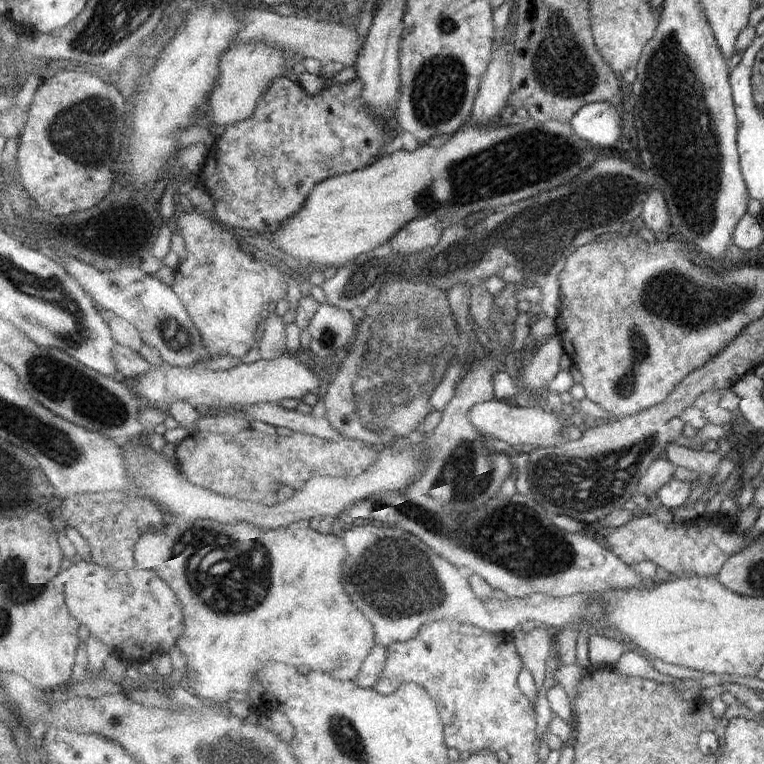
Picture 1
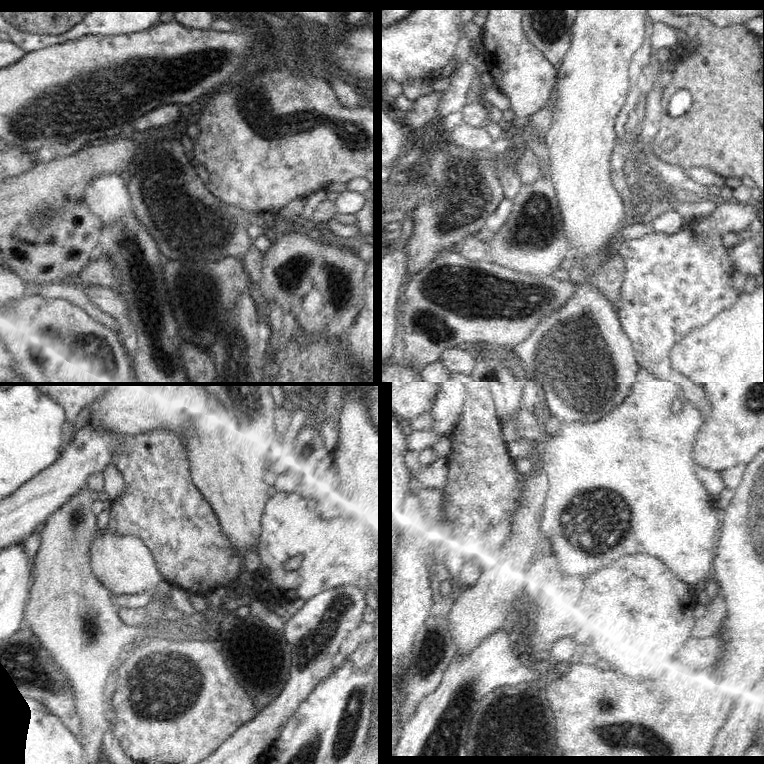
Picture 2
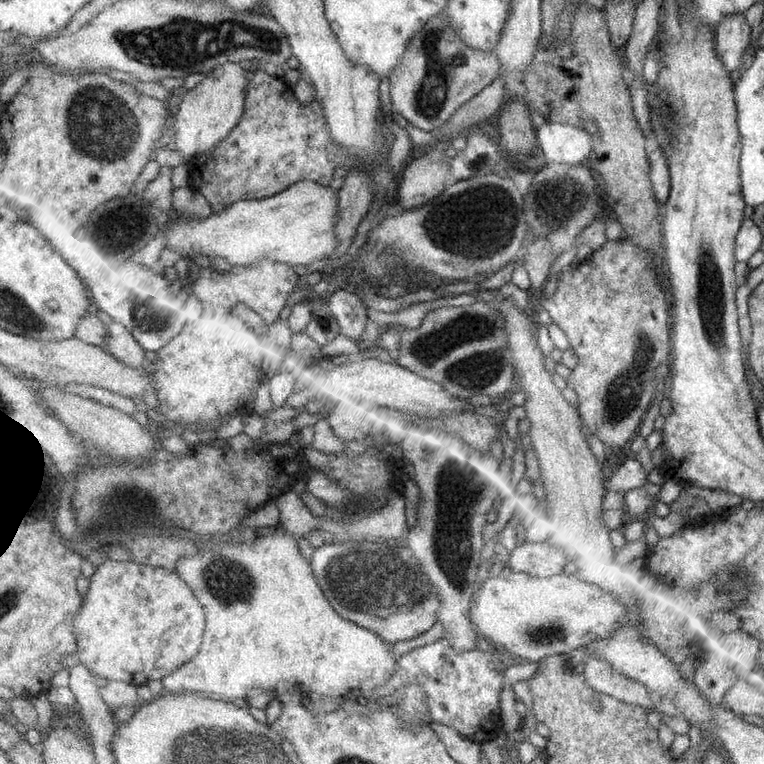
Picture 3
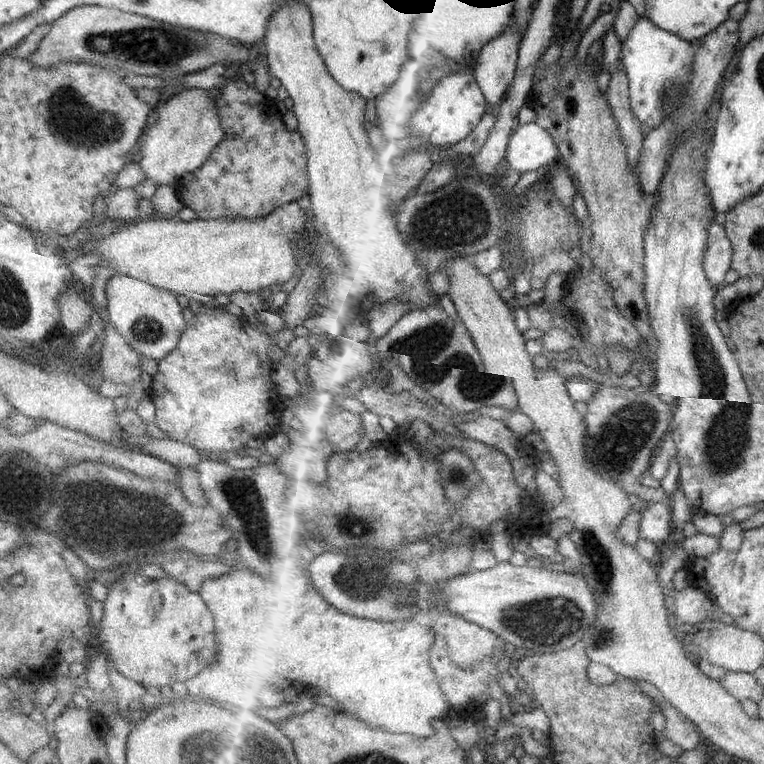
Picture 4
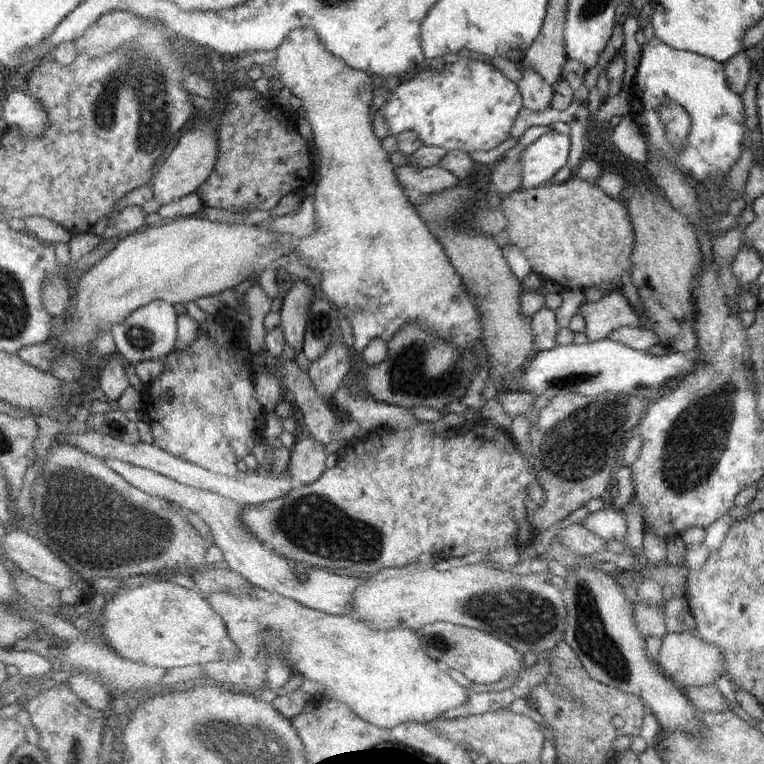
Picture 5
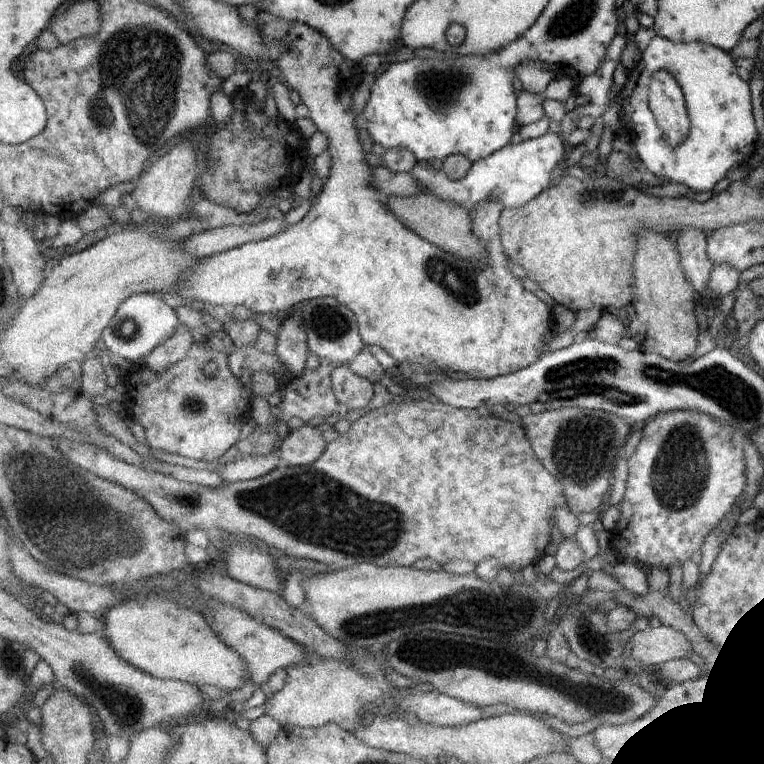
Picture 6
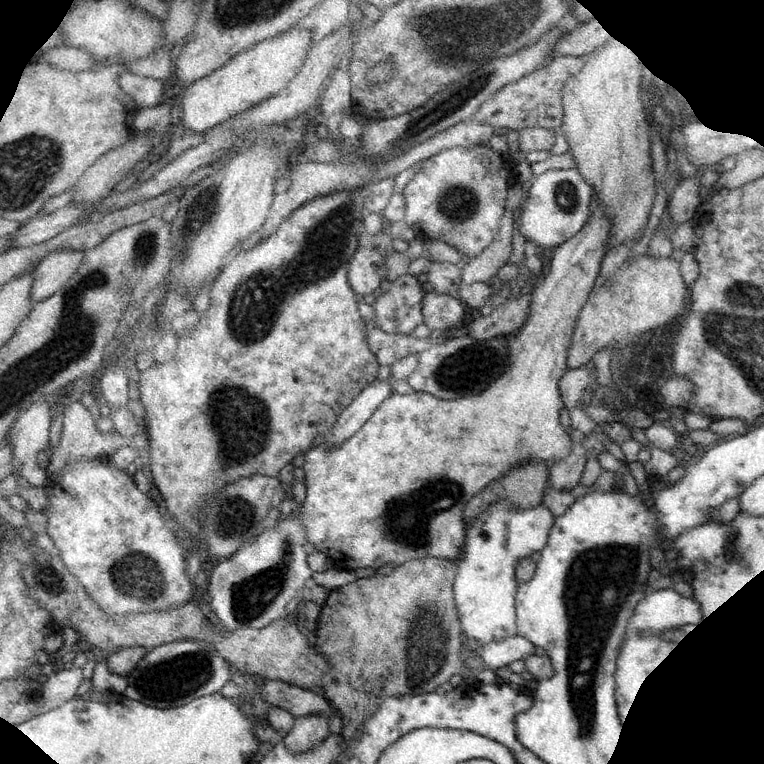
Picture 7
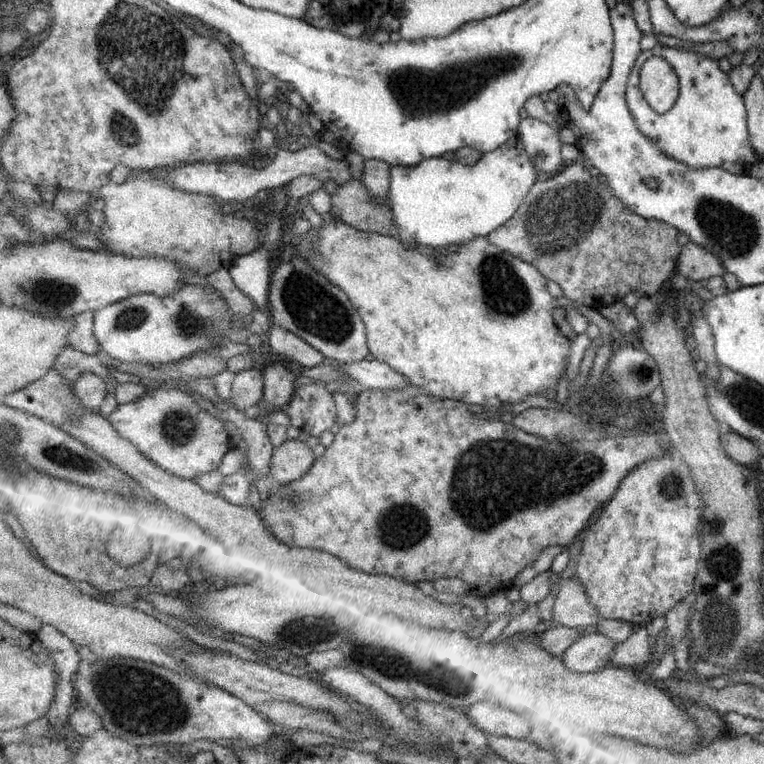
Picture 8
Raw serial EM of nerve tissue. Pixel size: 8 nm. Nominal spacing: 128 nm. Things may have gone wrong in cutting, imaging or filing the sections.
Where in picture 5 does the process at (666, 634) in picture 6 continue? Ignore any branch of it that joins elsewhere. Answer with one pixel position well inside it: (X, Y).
(684, 660)

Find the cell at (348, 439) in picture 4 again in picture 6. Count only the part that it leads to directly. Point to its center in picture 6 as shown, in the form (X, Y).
(304, 446)

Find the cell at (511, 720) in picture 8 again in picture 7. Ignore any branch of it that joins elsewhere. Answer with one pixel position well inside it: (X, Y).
(52, 274)

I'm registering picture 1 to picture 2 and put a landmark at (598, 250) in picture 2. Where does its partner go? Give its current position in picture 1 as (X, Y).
(506, 616)

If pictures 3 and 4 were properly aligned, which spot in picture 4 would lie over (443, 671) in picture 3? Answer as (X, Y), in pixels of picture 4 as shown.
(447, 662)

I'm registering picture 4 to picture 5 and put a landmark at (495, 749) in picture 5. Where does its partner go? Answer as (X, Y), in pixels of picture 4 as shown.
(491, 748)

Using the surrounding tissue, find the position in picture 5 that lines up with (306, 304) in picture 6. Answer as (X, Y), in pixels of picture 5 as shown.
(300, 302)

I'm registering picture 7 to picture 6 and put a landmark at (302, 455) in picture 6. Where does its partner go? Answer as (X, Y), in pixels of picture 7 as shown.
(363, 275)

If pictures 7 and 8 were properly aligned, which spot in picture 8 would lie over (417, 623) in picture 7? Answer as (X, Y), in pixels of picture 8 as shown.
(561, 221)

